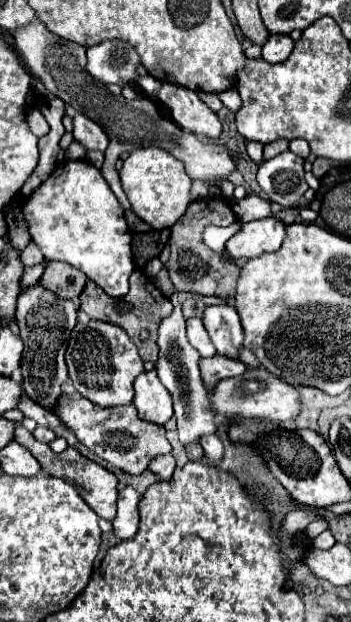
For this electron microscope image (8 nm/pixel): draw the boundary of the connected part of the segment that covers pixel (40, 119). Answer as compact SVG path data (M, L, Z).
M33 109L27 113L27 125L35 137L43 137L49 133L49 123L45 121L45 117L39 109Z

